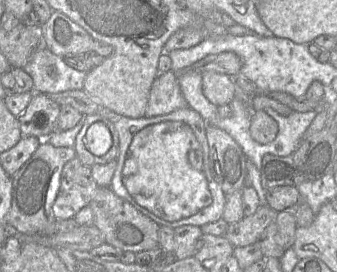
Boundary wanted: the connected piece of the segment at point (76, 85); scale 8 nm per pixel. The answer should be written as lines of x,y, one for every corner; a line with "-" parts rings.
40,38
40,44
35,51
30,62
23,68
33,79
34,91
39,93
58,93
67,90
84,90
84,81
86,72
81,72
70,67
63,57
53,54
43,44

